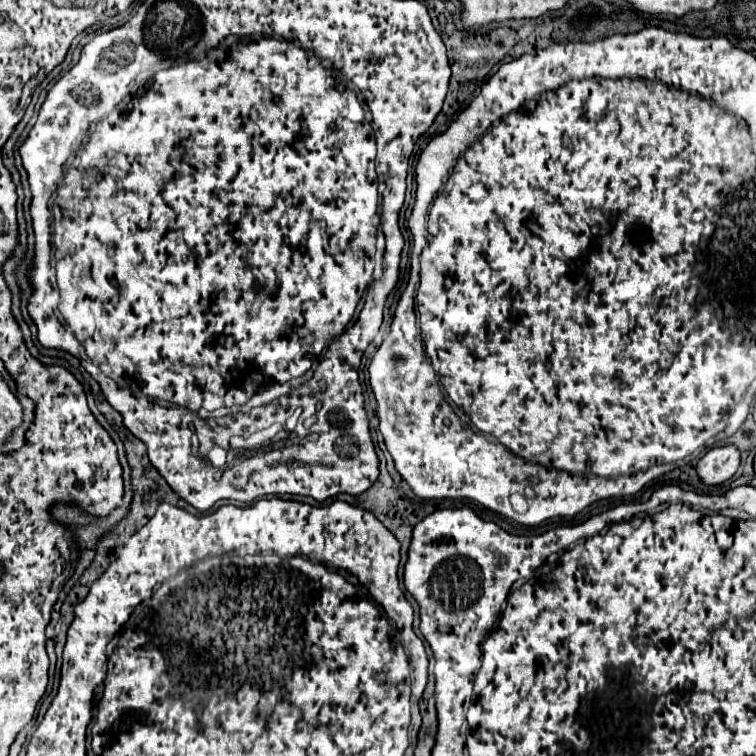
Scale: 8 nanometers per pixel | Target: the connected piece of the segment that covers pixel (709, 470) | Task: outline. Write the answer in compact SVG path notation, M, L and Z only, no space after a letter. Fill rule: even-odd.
M724 444L708 450L696 464L698 476L704 484L722 484L736 474L740 466L740 452L734 444Z

